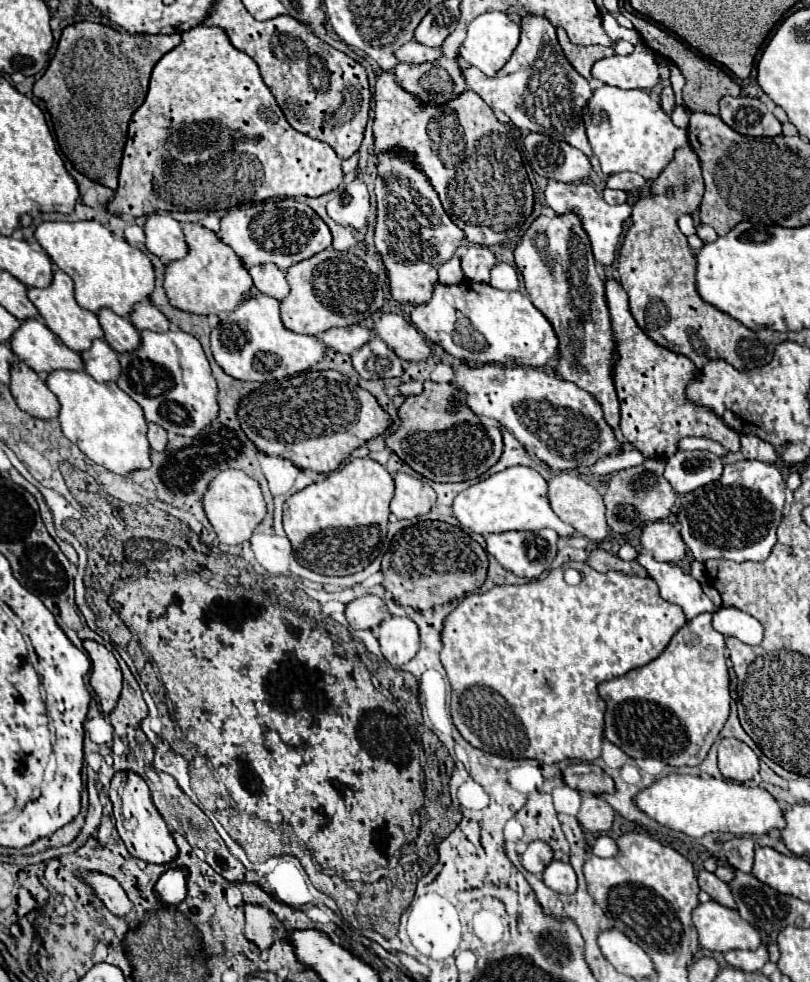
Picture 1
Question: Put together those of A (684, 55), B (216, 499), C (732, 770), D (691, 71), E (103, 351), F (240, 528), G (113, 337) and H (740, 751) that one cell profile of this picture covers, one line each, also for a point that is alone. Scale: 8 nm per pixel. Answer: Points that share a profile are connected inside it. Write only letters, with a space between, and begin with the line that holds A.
A D
B F
C H
E
G

